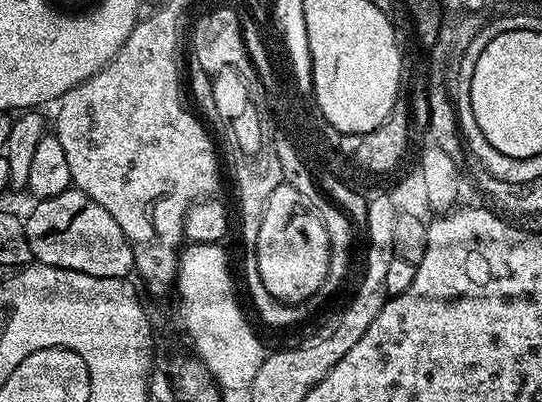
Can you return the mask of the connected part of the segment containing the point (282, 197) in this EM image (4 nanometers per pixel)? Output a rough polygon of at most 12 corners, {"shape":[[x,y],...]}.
{"shape":[[295,186],[267,198],[257,261],[282,304],[320,293],[329,231]]}

